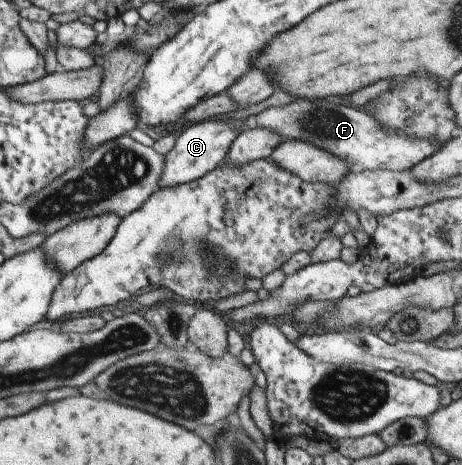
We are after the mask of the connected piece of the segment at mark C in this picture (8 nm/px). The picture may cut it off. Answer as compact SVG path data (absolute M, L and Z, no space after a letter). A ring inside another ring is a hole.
M224 118L203 120L182 128L176 135L174 146L165 154L161 178L157 184L158 189L196 180L216 168L225 160L230 143L239 132Z

